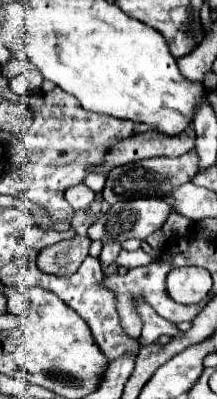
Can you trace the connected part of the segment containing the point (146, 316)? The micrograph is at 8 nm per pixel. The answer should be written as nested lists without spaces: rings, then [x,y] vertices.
[[[135,300],[135,308],[137,308],[137,314],[143,322],[143,338],[141,338],[143,344],[157,342],[157,338],[161,334],[167,334],[167,336],[177,336],[179,334],[179,330],[175,328],[173,322],[167,322],[165,318],[159,318],[159,314],[155,314],[155,310],[151,310],[151,306],[147,306],[143,300]]]

